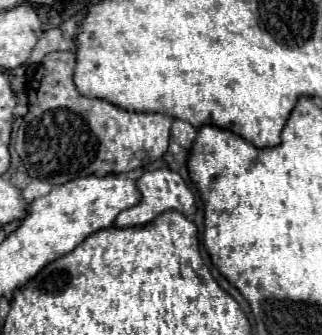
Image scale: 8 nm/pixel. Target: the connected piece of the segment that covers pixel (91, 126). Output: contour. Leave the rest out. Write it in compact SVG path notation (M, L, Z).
M58 51L48 53L34 79L28 87L28 113L22 119L20 137L16 143L16 153L20 155L26 171L34 179L48 181L50 185L62 185L76 177L84 175L108 175L108 173L128 173L132 169L144 167L150 161L160 159L168 151L172 117L164 113L134 113L122 107L116 107L102 99L90 99L78 93L74 85L74 67L76 67L76 53L74 51Z

